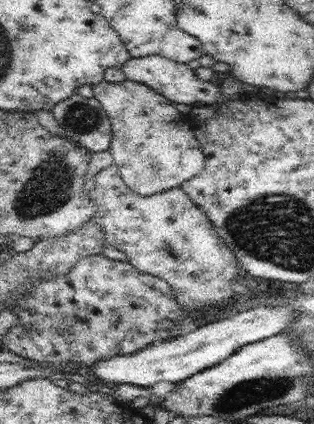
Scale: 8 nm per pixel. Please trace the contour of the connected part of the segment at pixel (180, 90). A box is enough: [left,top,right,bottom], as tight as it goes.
[123,55,227,104]

